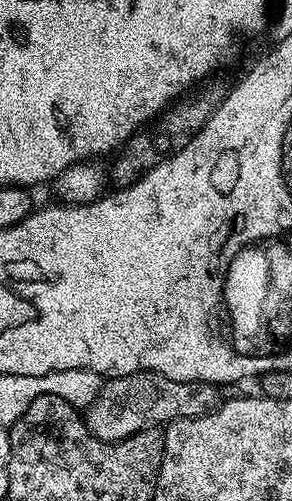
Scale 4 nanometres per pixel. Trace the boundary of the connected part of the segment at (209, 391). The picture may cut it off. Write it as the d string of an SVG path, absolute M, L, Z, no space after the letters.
M135 372L129 376L113 376L100 385L98 398L83 413L89 432L115 442L133 436L144 428L160 428L175 420L189 420L210 414L222 403L221 389L206 382L178 382L157 372Z

